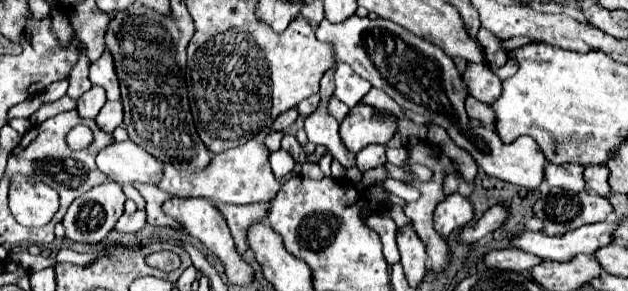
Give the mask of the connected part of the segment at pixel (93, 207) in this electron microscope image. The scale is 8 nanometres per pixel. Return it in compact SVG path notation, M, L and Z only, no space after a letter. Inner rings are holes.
M105 181L103 185L97 185L97 187L89 189L87 193L77 197L77 201L73 201L69 205L69 209L63 217L67 237L71 241L79 241L79 243L99 243L113 229L117 217L121 217L123 203L125 203L125 193L123 193L119 183Z

